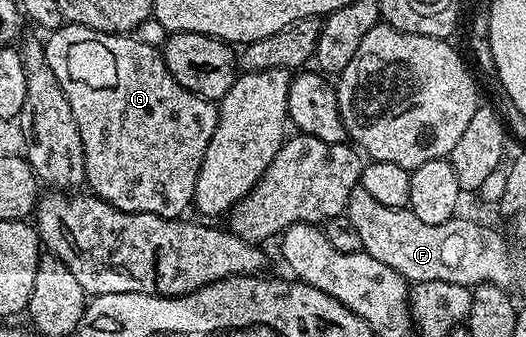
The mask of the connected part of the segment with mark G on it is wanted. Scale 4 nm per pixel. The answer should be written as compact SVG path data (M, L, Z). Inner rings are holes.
M65 22L63 27L51 32L43 40L44 60L46 65L54 71L54 77L58 77L58 85L62 85L62 93L66 93L66 101L70 101L70 109L74 113L74 121L78 125L78 133L82 137L82 149L84 150L84 178L91 194L105 199L110 205L114 205L123 211L141 211L142 213L154 213L164 219L179 219L193 202L192 194L198 181L198 172L202 161L206 157L206 149L210 145L210 137L214 137L218 107L211 99L203 99L201 95L195 95L190 89L178 85L174 77L166 69L163 54L155 46L146 44L137 37L128 33L109 33L107 31L95 31L89 27L83 27L77 23Z

